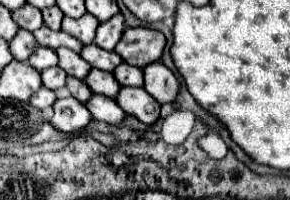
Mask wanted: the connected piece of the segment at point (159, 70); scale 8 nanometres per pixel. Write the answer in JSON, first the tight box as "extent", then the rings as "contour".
{"extent":[144,61,180,103],"contour":[[[158,61],[150,63],[150,67],[144,67],[144,89],[158,103],[172,103],[178,97],[180,81],[162,61]]]}

